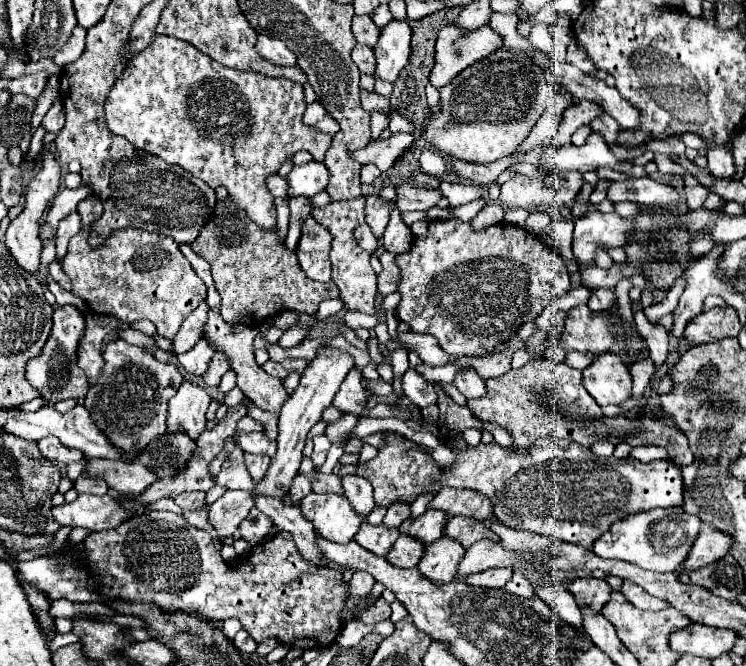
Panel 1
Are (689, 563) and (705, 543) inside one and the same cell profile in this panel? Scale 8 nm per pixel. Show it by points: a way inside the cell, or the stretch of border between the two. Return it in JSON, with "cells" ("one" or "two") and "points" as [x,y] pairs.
{"cells":"one","points":[[694,554]]}

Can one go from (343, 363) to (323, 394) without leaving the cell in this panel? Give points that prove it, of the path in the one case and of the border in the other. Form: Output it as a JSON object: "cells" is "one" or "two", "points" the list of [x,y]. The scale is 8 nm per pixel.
{"cells":"one","points":[[331,379]]}

